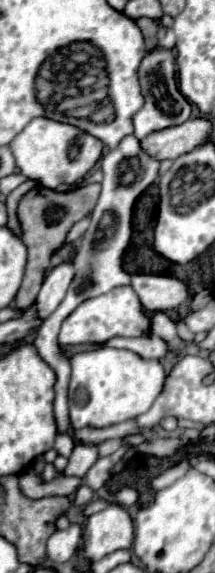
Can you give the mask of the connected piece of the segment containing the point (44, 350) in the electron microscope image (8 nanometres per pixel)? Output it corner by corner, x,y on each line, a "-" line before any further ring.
136,136
124,138
116,150
110,150
102,158
102,172
104,172
102,194
92,212
92,222
80,240
80,248
74,258
76,272
70,282
68,294
62,300
62,304
56,308
56,312
52,316
48,316
36,330
34,346
36,346
38,354
52,366
52,370
56,372
56,378
58,378
54,414
56,414
60,432
68,432
68,426
70,426
68,424
68,400
66,400
68,382
70,382
70,362
58,348
58,328
84,300
100,296
114,286
130,284
130,274
124,272
122,260
124,260
124,252
126,252
126,248
130,244
130,236
132,236
132,208
134,208
136,198
158,178
158,168
160,168
160,162
142,150
140,140

